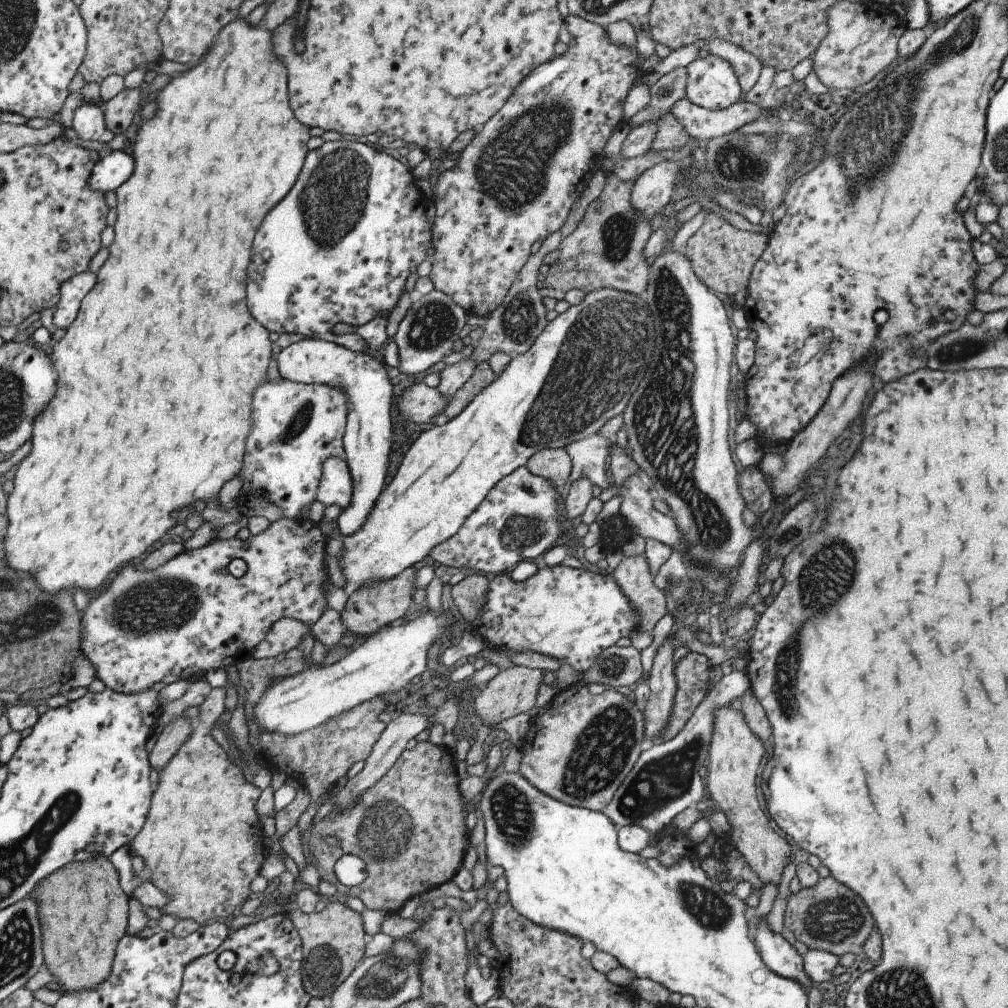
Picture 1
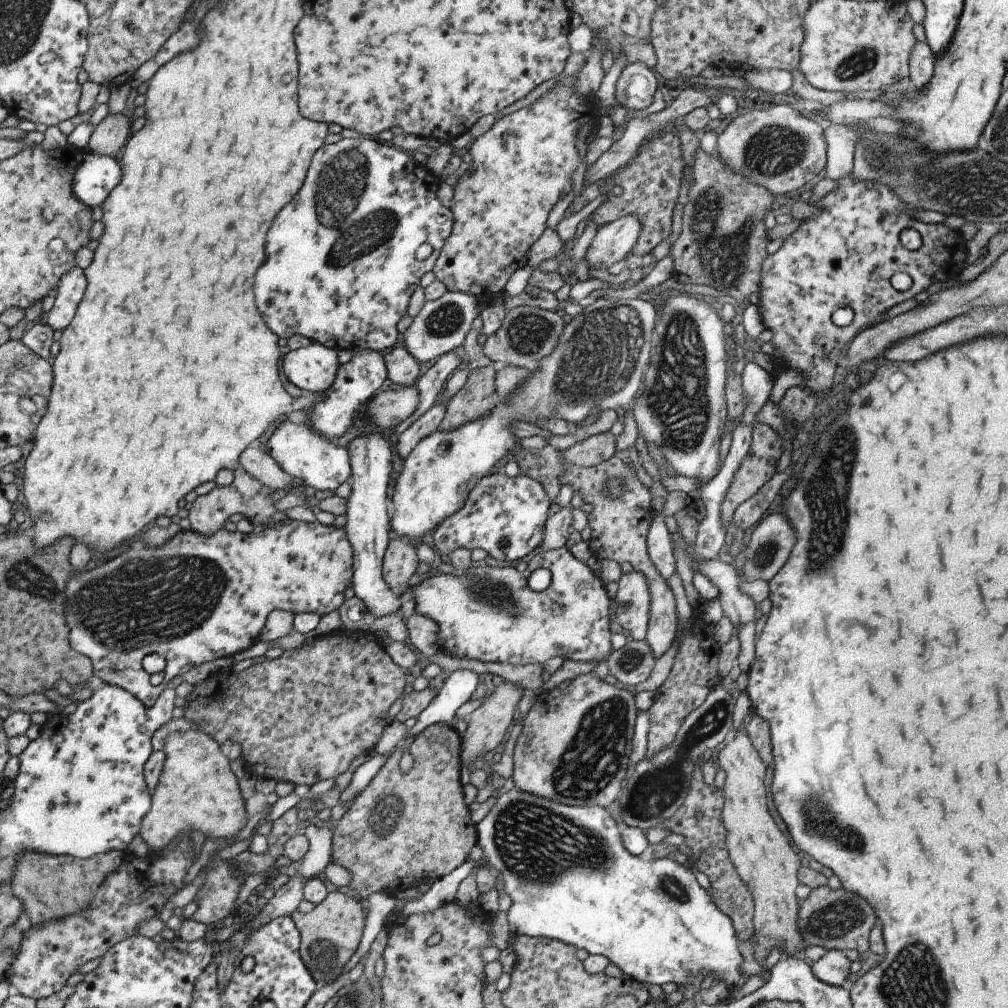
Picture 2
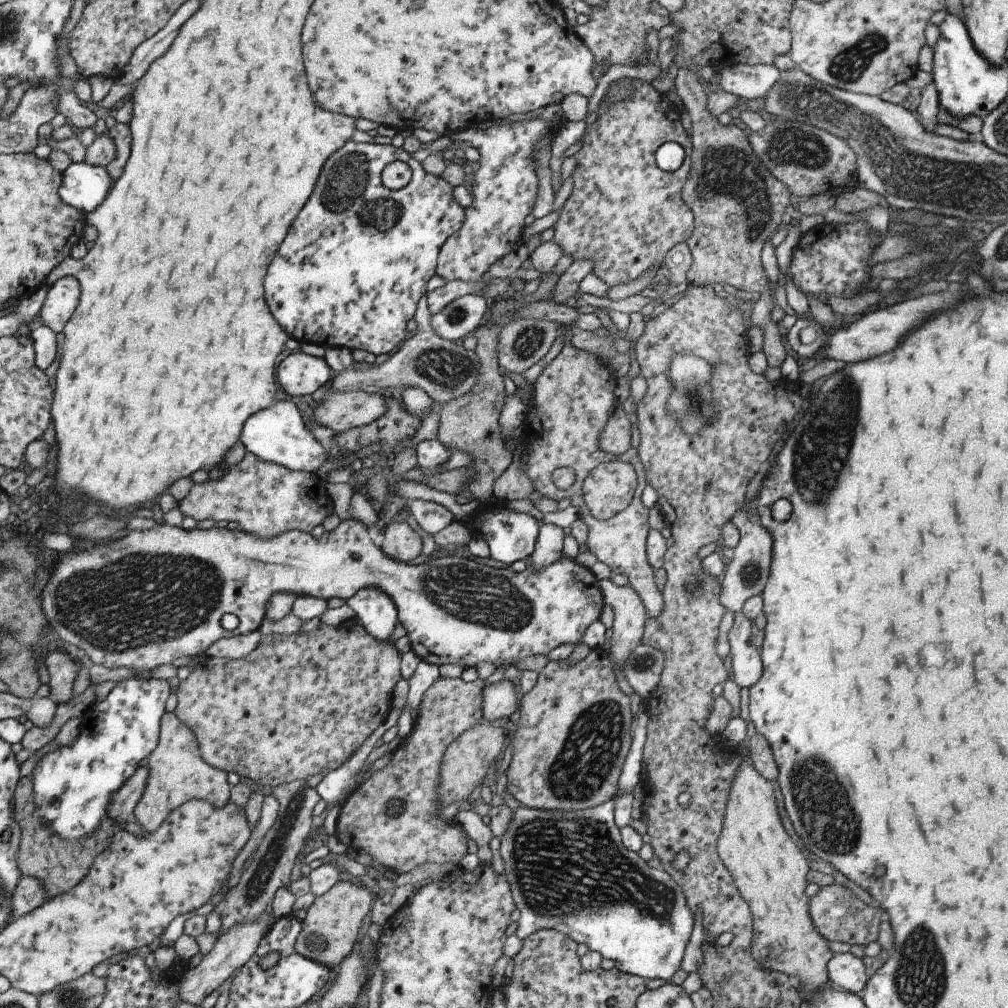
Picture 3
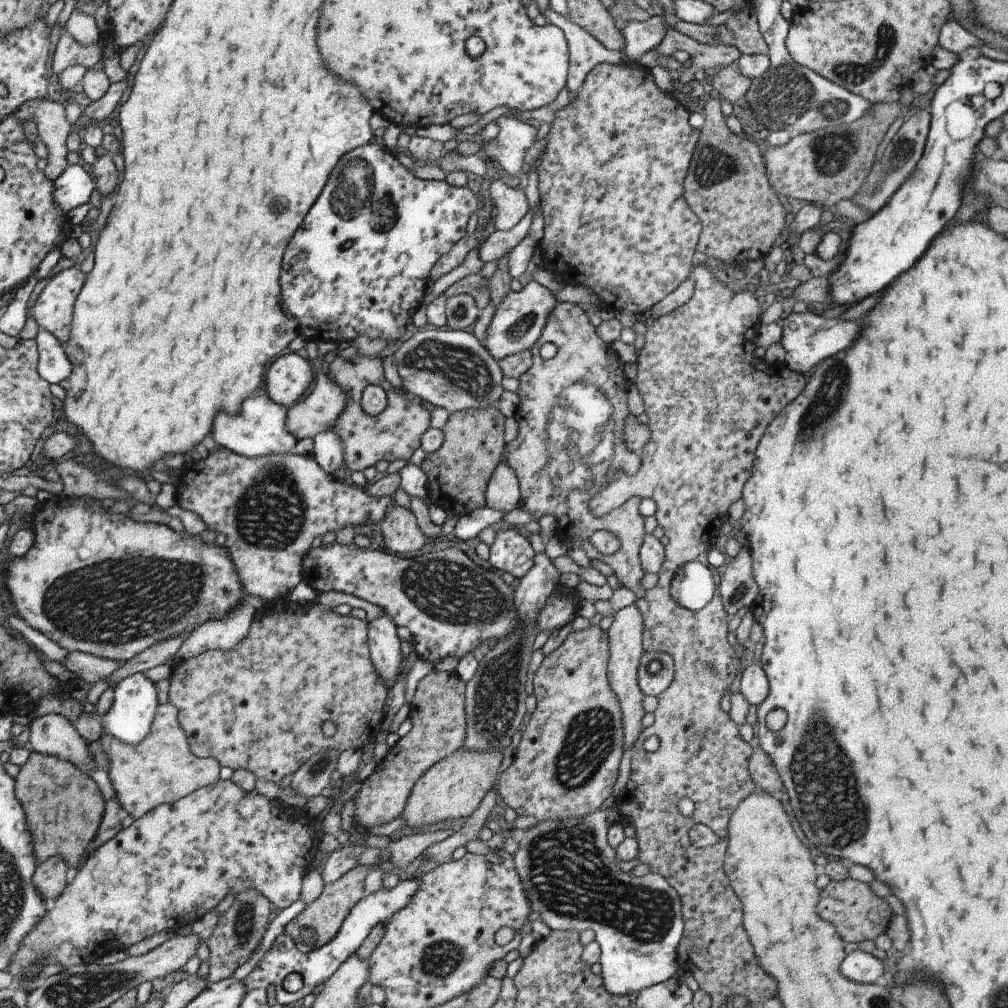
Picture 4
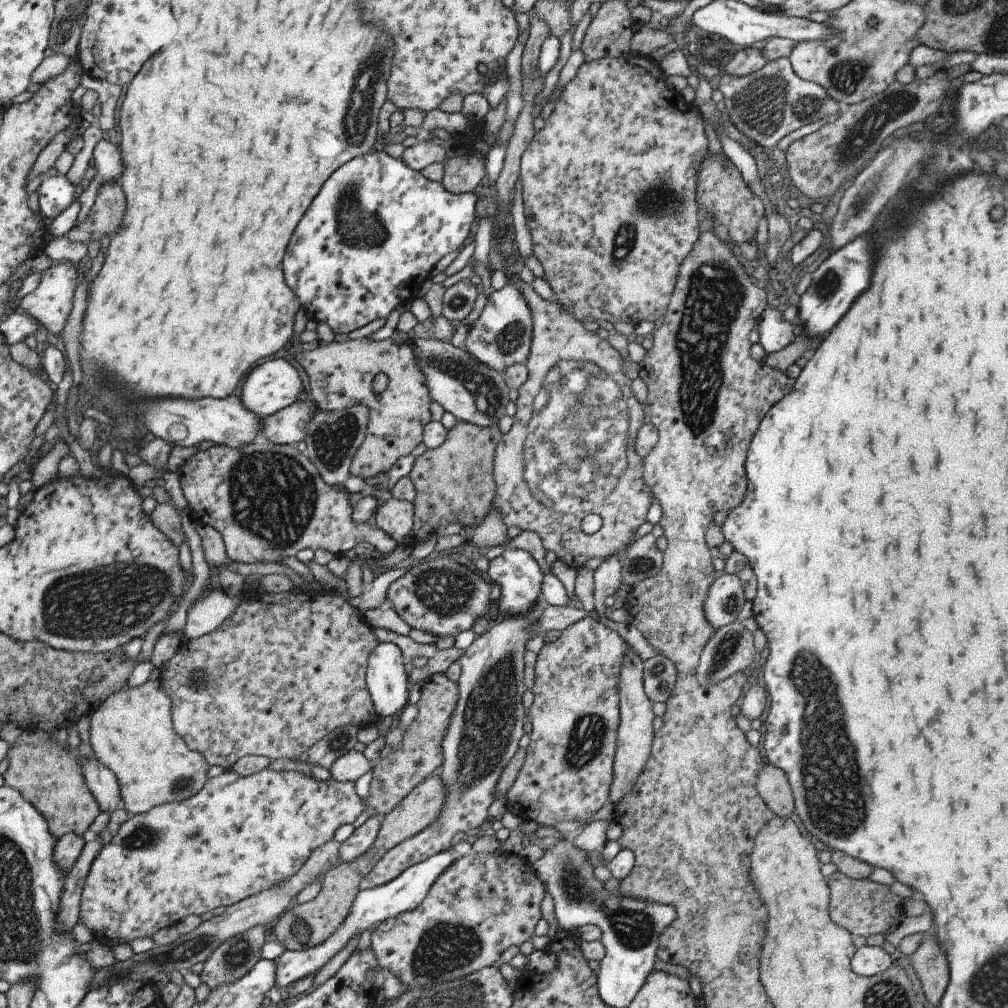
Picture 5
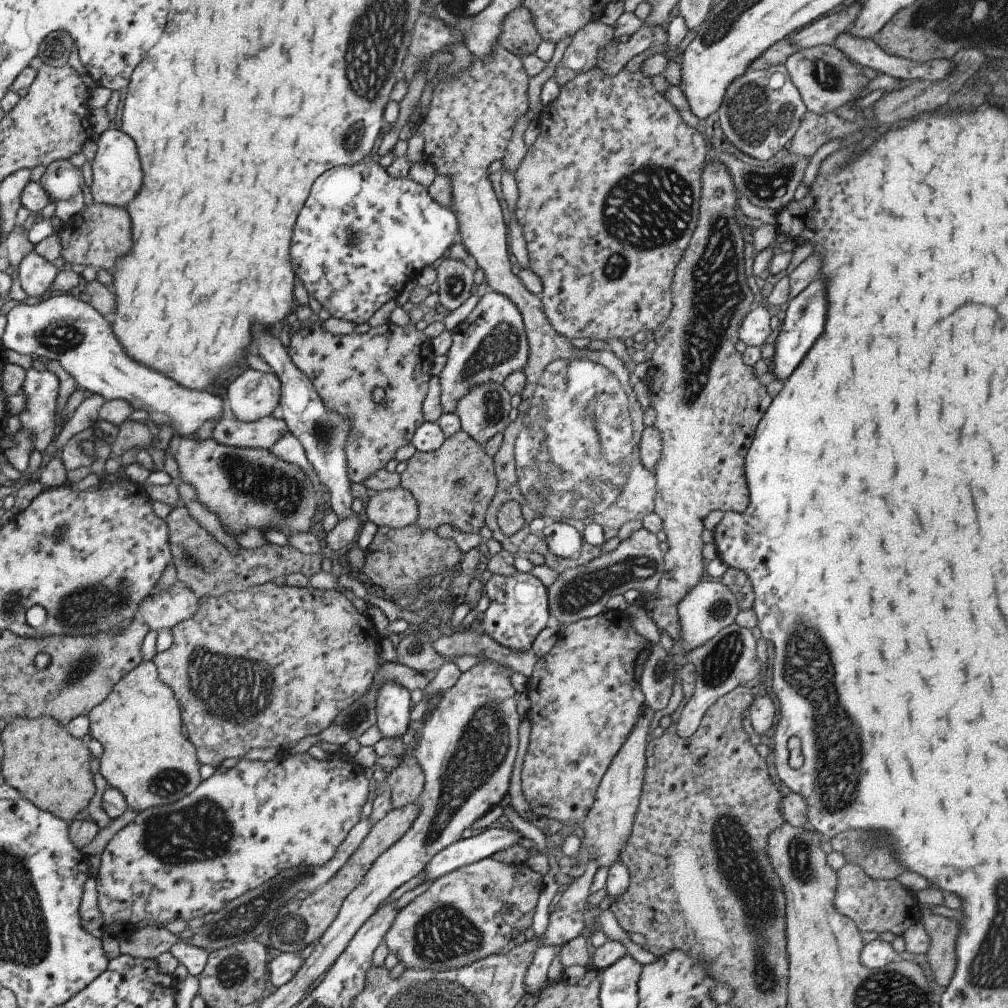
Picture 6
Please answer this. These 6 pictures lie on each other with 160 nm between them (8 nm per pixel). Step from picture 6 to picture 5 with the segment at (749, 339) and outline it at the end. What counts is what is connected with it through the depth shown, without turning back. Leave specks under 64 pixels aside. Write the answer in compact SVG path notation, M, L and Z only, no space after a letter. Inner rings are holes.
M780 308L763 310L755 326L757 343L767 355L793 344L791 340L793 340L793 326L795 325L785 322L780 313Z

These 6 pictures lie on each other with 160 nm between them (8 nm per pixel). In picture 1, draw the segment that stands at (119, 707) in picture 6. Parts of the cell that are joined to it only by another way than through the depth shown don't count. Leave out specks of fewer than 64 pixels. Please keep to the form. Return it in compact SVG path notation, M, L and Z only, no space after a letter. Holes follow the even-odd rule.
M215 688L209 691L209 694L205 696L203 702L198 706L197 725L187 735L187 738L178 746L177 752L169 759L169 762L159 770L159 786L152 792L150 800L150 807L145 817L145 822L141 827L141 830L131 839L129 848L133 854L140 856L146 866L151 870L151 883L157 888L167 892L171 896L169 903L159 908L163 914L171 914L178 919L191 919L197 922L197 924L205 924L205 922L213 922L215 918L227 918L231 914L236 914L237 910L243 902L246 900L247 895L250 893L249 882L258 875L260 866L263 862L263 854L261 850L262 835L261 824L258 820L257 814L254 813L253 803L258 797L259 790L251 783L245 782L241 769L236 765L231 764L227 760L225 752L221 749L219 744L211 737L211 727L214 726L215 720L219 718L219 715L225 710L223 707L223 699L225 698L226 688Z

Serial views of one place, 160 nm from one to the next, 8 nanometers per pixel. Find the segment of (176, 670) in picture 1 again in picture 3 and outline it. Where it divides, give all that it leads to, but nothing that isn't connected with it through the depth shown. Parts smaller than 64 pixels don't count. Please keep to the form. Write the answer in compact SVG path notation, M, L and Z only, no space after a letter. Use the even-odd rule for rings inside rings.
M347 519L340 521L337 528L330 532L324 532L322 536L315 540L311 534L300 532L297 530L289 530L283 532L279 536L273 538L259 538L253 534L247 534L241 530L227 530L223 524L219 524L209 530L184 530L181 527L168 526L167 524L154 525L149 530L129 530L127 534L115 538L115 540L107 540L107 542L91 542L91 540L73 540L73 550L71 552L59 554L55 564L53 564L52 578L47 580L45 588L41 592L41 612L47 620L47 624L52 628L52 632L58 640L64 645L76 652L81 653L89 664L101 665L107 669L117 667L128 667L138 673L138 679L150 679L150 671L158 665L168 665L170 661L178 657L195 657L202 656L203 652L215 644L219 638L233 638L233 636L245 636L253 630L258 630L262 618L265 615L265 604L269 602L269 598L275 592L289 592L295 596L311 596L311 598L319 598L325 600L329 598L340 598L347 601L357 590L361 588L377 588L383 594L389 594L395 611L397 612L398 624L405 629L405 640L409 642L409 650L420 659L434 666L439 667L445 664L454 664L462 669L466 667L475 667L478 662L490 662L493 664L503 663L507 659L525 659L529 656L547 655L555 647L566 643L579 643L582 640L587 627L598 620L601 614L601 606L603 606L603 596L601 596L601 588L598 588L598 581L595 580L589 569L578 566L573 559L567 559L562 554L556 559L555 563L547 566L541 571L533 571L530 567L519 574L513 574L510 568L491 568L479 561L471 560L471 558L457 556L441 556L441 558L429 558L421 564L403 563L386 555L372 544L368 539L366 526ZM223 614L233 614L239 622L234 630L224 630L219 623Z

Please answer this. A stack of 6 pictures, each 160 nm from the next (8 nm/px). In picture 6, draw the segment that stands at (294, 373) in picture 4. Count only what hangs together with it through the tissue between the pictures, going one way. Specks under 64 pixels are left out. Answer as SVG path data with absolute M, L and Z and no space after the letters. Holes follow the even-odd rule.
M245 368L225 388L227 414L241 421L255 421L273 414L280 398L279 378L275 372Z

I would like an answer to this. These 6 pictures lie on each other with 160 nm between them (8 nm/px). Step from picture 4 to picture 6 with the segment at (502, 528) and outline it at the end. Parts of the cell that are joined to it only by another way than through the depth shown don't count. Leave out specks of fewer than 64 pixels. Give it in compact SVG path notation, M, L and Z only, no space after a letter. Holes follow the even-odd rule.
M516 571L511 576L493 573L485 582L484 588L485 595L489 598L489 606L481 614L481 621L477 625L481 632L513 652L530 650L537 634L551 624L547 591L543 584L530 573Z

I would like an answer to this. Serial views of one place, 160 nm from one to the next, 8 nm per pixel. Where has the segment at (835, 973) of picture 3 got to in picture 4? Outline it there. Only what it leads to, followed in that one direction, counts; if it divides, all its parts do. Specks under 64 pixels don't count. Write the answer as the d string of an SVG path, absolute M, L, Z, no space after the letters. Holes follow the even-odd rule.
M859 950L847 954L841 960L837 970L847 980L859 984L879 984L882 981L883 966L881 961L875 956Z

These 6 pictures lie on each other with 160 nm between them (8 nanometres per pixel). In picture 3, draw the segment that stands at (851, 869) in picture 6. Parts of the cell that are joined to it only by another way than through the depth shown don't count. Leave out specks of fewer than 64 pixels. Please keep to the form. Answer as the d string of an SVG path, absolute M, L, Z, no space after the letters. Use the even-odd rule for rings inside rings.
M832 883L829 886L819 887L818 892L808 902L807 914L809 914L809 920L813 928L817 930L817 934L821 938L825 938L825 941L837 941L865 947L877 939L880 922L877 910L879 909L863 904L855 894L851 894L841 884Z

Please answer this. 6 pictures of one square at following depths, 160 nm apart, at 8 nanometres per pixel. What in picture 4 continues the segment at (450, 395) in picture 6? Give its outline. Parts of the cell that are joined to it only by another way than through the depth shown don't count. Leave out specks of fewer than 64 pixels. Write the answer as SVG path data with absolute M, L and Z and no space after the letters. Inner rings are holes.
M532 279L523 281L523 288L519 292L509 291L505 298L501 298L497 310L494 310L493 317L487 330L485 338L481 340L482 347L497 362L509 354L517 354L530 348L545 326L547 314L559 304L554 294L544 286L537 284Z

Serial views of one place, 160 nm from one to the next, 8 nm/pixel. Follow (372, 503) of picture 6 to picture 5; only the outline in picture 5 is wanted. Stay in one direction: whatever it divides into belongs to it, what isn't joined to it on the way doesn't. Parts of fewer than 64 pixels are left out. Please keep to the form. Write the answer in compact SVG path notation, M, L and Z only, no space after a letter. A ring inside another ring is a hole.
M390 499L380 503L372 522L397 544L409 536L413 526L413 515L414 506L411 502Z

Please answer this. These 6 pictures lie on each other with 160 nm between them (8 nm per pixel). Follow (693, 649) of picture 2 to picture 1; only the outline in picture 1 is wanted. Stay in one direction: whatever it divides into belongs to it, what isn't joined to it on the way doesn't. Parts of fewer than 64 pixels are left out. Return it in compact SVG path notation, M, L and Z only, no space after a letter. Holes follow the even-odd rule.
M690 651L674 664L676 689L673 697L673 704L658 742L663 742L673 738L673 735L677 734L681 728L683 728L685 722L689 720L689 717L695 710L697 703L701 702L701 699L706 695L706 692L709 688L709 673L711 667L712 665L709 663L709 660L707 657L705 657L705 655Z

